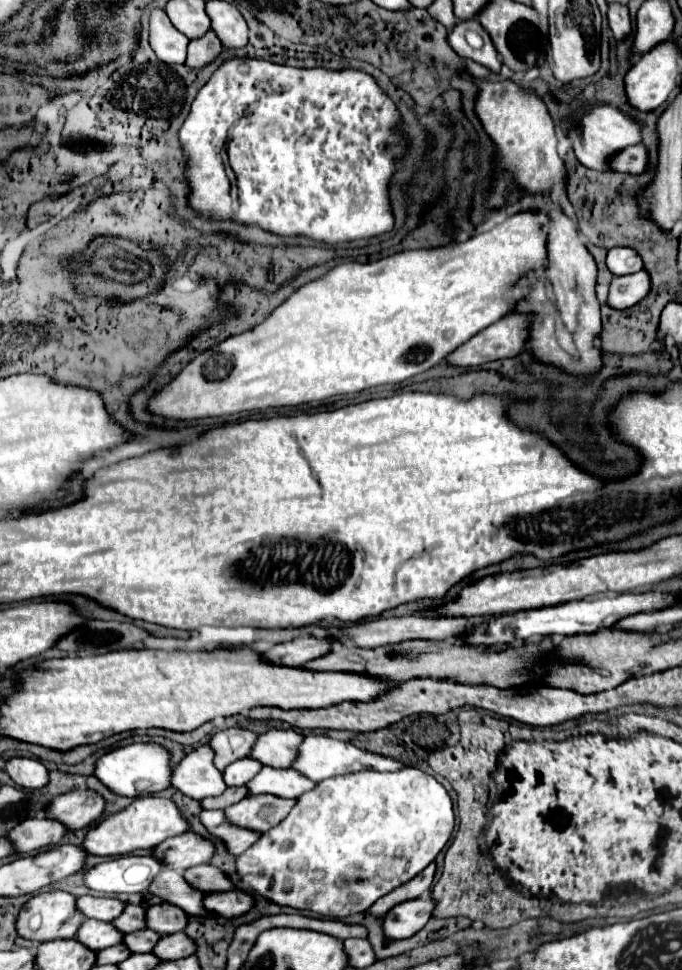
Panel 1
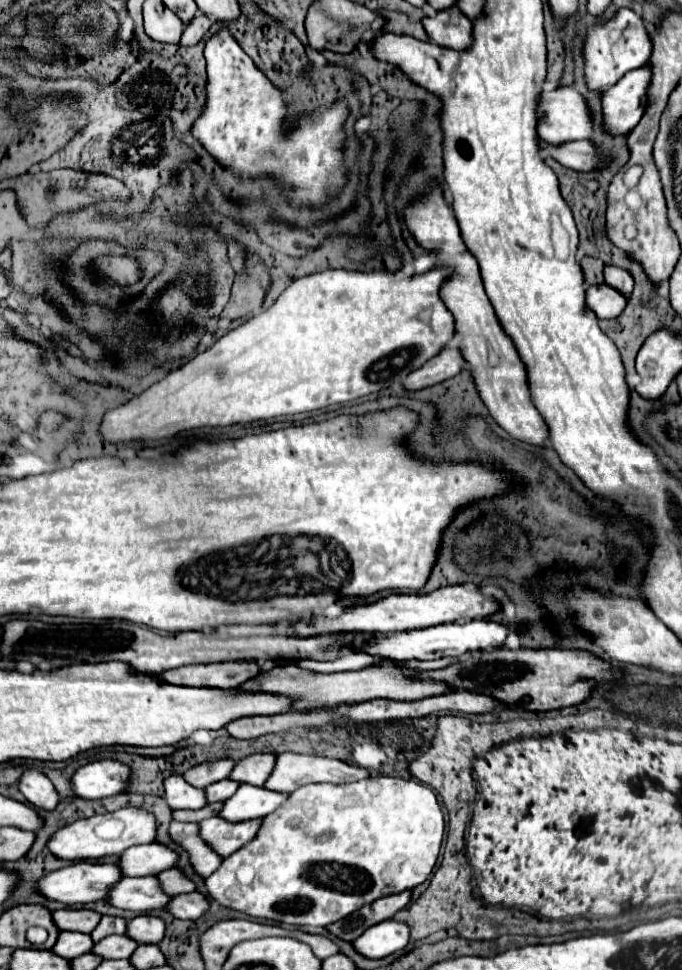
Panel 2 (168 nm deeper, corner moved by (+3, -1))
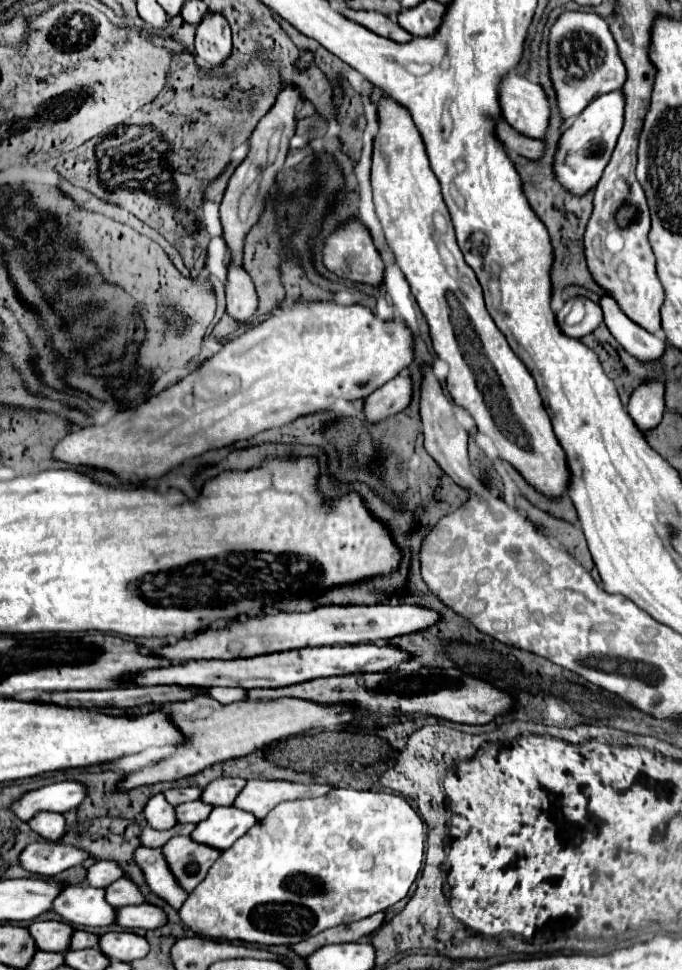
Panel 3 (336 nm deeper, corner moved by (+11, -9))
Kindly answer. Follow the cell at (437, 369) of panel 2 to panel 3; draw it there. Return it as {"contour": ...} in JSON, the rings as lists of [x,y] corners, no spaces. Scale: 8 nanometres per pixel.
{"contour":[[[410,375],[394,377],[390,383],[378,387],[378,391],[374,391],[366,399],[366,403],[364,403],[366,421],[378,423],[386,417],[392,417],[392,415],[404,411],[412,401],[412,393],[414,393],[414,383],[412,383]]]}

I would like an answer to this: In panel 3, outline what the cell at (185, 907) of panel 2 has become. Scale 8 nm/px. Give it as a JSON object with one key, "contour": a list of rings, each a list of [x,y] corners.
{"contour":[[[130,905],[118,909],[118,925],[126,929],[160,929],[168,923],[168,915],[156,905]]]}

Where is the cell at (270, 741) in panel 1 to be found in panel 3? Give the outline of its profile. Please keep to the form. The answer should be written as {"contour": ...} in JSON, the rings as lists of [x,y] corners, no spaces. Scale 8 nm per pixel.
{"contour":[[[224,777],[212,781],[204,791],[202,791],[202,801],[218,807],[218,805],[232,805],[234,799],[238,797],[238,791],[246,785],[246,779],[240,777]]]}

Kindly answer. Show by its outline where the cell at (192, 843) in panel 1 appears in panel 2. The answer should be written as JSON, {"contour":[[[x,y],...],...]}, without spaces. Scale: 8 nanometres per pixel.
{"contour":[[[160,843],[134,845],[120,855],[118,867],[126,877],[156,875],[176,865],[176,853]]]}

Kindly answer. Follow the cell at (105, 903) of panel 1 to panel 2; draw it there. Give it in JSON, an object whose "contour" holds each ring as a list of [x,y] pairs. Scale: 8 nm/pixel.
{"contour":[[[58,909],[52,911],[52,921],[60,931],[92,933],[100,921],[100,915],[96,911],[86,909]]]}

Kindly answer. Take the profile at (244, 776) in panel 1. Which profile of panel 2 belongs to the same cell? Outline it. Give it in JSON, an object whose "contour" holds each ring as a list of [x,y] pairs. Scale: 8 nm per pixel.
{"contour":[[[222,779],[218,783],[212,783],[210,787],[206,787],[206,801],[208,803],[216,803],[216,801],[226,801],[228,797],[234,795],[234,791],[238,789],[238,783],[230,781],[230,779]]]}

